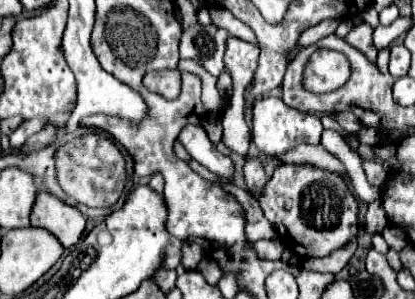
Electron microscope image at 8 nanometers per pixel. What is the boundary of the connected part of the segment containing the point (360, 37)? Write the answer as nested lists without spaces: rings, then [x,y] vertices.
[[[359,24],[359,26],[355,26],[355,28],[345,36],[345,40],[347,40],[349,44],[353,44],[357,50],[361,50],[361,52],[369,58],[369,62],[375,62],[377,50],[375,50],[375,46],[373,46],[373,42],[371,42],[371,34],[373,34],[373,28],[371,28],[369,24]]]

